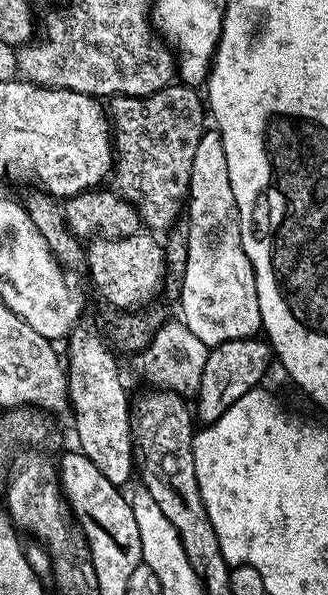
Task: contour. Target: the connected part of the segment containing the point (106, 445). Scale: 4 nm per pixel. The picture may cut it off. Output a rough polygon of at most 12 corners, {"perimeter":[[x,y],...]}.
{"perimeter":[[99,329],[66,339],[79,453],[124,488],[132,416]]}

